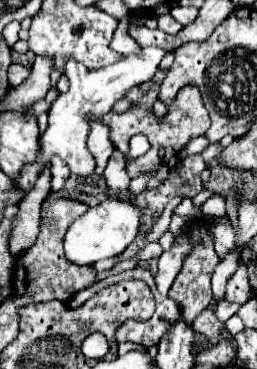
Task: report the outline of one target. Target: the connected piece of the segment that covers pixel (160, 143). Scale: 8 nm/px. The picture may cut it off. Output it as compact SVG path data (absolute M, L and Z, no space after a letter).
M184 86L178 92L176 100L172 102L172 108L168 110L168 114L160 122L154 118L153 108L144 108L144 106L130 106L130 110L124 112L124 114L108 112L108 116L102 116L100 120L110 126L110 140L124 154L128 152L128 142L130 142L130 138L134 134L144 134L148 138L148 142L150 142L148 154L144 154L144 156L140 156L136 160L128 158L126 172L128 172L130 178L138 176L140 172L152 172L152 170L156 170L160 164L168 162L172 158L172 154L180 152L184 144L188 144L192 138L202 136L210 128L208 110L204 108L204 102L202 102L202 96L200 96L198 88L192 88L192 86Z

